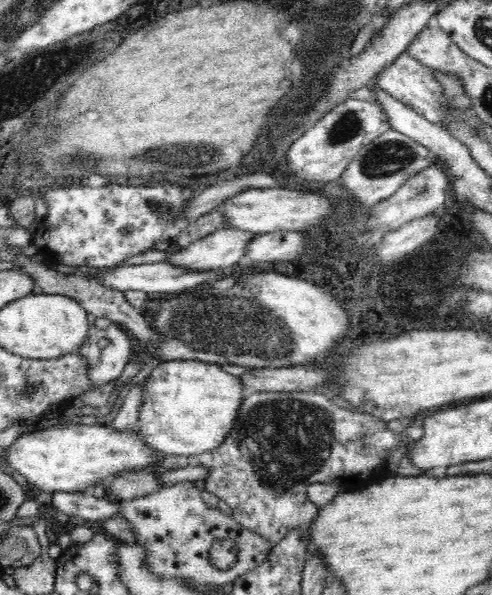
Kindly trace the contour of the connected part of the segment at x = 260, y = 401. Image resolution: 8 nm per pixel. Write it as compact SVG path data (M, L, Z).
M254 392L244 397L240 413L232 429L218 448L195 456L163 455L158 463L158 471L178 470L187 466L208 469L205 489L225 501L232 509L233 518L242 527L260 534L272 545L282 541L294 529L305 527L317 516L319 508L310 501L307 489L312 483L340 483L350 485L350 489L359 490L372 480L380 479L388 472L385 453L395 451L403 440L406 454L400 460L396 476L446 477L446 469L420 470L412 465L407 453L414 447L415 441L405 432L393 432L380 418L363 413L358 409L341 406L330 395L318 395L314 392Z

